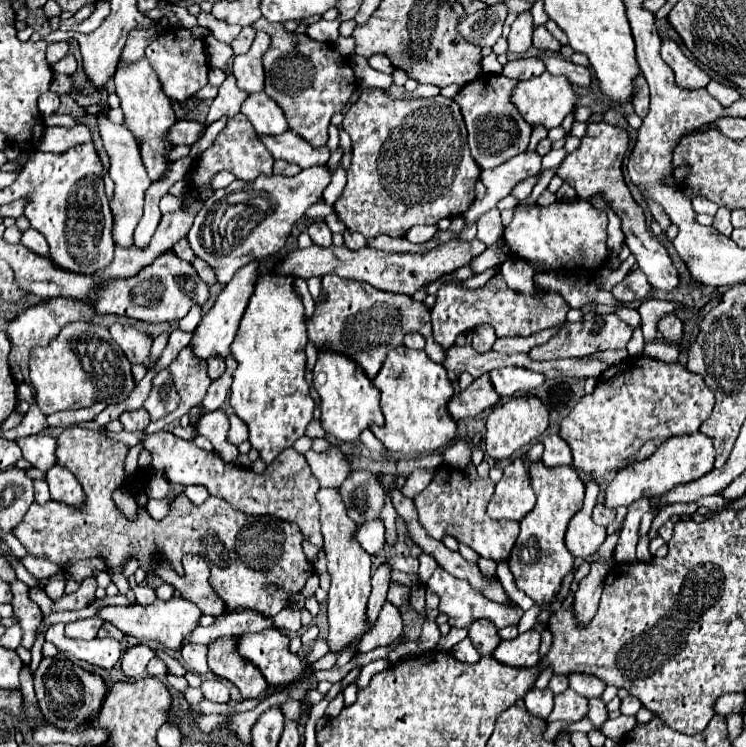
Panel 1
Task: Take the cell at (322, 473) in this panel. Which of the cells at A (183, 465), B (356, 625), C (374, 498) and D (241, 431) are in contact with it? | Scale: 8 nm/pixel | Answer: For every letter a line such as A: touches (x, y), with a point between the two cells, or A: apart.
A: touches (311, 471)
B: touches (329, 487)
C: touches (346, 478)
D: apart

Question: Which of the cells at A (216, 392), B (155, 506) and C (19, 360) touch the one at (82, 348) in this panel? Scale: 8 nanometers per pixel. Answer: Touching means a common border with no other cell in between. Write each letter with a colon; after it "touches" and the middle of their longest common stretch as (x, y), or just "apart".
A: apart
B: apart
C: touches (54, 338)

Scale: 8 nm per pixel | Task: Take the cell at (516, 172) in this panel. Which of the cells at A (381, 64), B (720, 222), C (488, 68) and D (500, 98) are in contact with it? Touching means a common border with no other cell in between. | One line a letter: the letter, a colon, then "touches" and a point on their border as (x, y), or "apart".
A: apart
B: apart
C: apart
D: touches (503, 162)

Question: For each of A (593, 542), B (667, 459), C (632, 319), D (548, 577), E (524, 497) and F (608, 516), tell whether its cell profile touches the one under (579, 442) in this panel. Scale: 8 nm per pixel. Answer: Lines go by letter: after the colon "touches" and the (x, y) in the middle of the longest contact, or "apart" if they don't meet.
A: touches (594, 480)
B: touches (653, 452)
C: apart
D: touches (577, 472)
E: apart
F: apart

